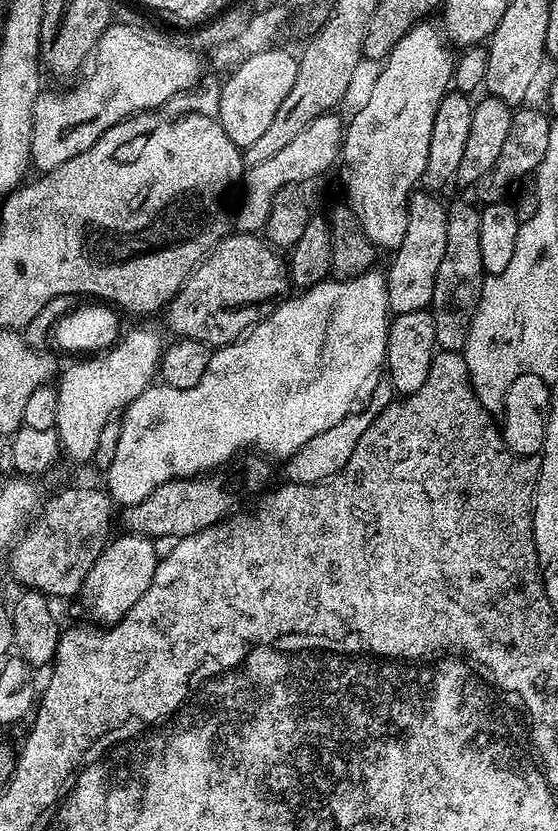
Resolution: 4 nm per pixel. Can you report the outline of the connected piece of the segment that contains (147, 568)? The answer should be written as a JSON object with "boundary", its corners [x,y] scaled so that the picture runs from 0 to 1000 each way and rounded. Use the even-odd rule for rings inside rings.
{"boundary":[[[242,643],[211,645],[195,649],[183,667],[176,667],[176,676],[161,681],[161,691],[154,691],[154,700],[143,706],[140,718],[140,726],[179,753],[208,751],[240,729],[240,724],[247,724],[247,720],[269,710],[269,700],[276,700],[276,686],[283,677],[283,663],[272,656],[278,655],[274,646]]]}

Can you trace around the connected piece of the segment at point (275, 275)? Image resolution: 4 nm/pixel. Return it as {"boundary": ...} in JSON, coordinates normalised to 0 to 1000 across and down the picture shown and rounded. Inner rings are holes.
{"boundary":[[[410,282],[358,314],[355,321],[339,330],[337,338],[297,368],[301,395],[315,407],[353,409],[375,416],[412,414],[478,383],[518,351],[520,338],[511,309],[478,288],[459,282]]]}

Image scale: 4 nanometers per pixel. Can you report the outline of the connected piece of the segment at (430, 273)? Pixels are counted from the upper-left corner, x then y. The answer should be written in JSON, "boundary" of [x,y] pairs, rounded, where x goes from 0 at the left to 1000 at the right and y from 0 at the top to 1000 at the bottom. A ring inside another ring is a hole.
{"boundary":[[[746,229],[731,237],[728,286],[701,304],[703,319],[692,323],[695,333],[695,369],[708,379],[758,375],[778,359],[778,335],[792,306],[799,306],[799,262],[803,253],[787,235]]]}

